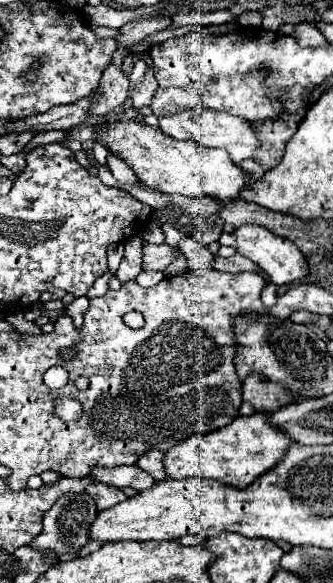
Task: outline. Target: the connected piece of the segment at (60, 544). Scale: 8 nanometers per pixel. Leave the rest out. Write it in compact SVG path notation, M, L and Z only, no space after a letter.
M70 494L60 498L52 510L44 514L44 530L30 542L30 548L36 552L54 552L56 560L64 554L78 554L90 542L90 524L96 518L96 504L88 494Z

